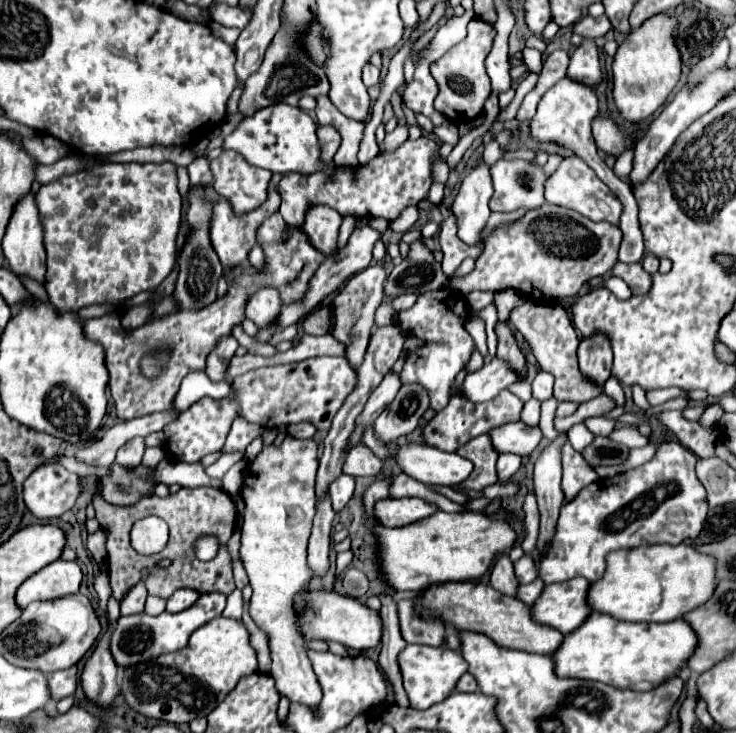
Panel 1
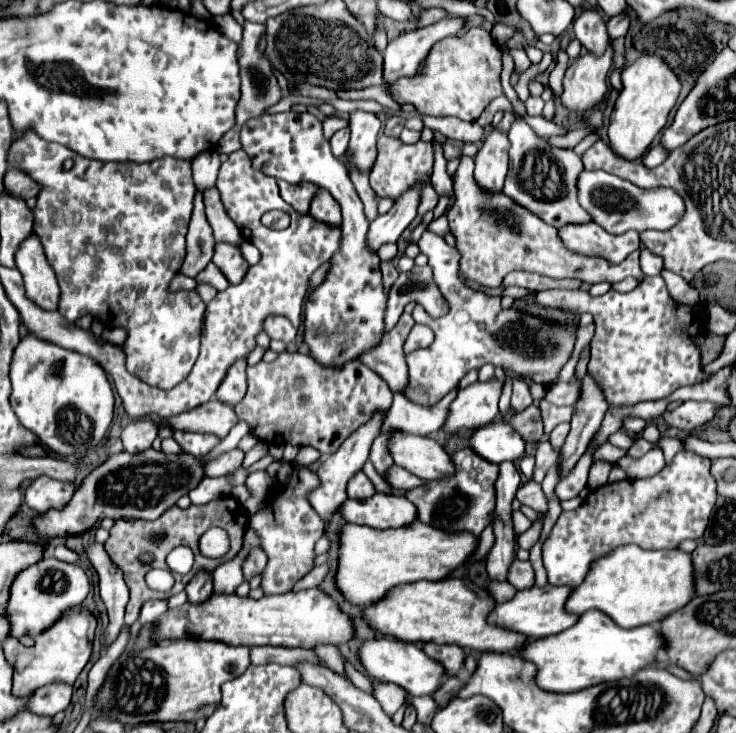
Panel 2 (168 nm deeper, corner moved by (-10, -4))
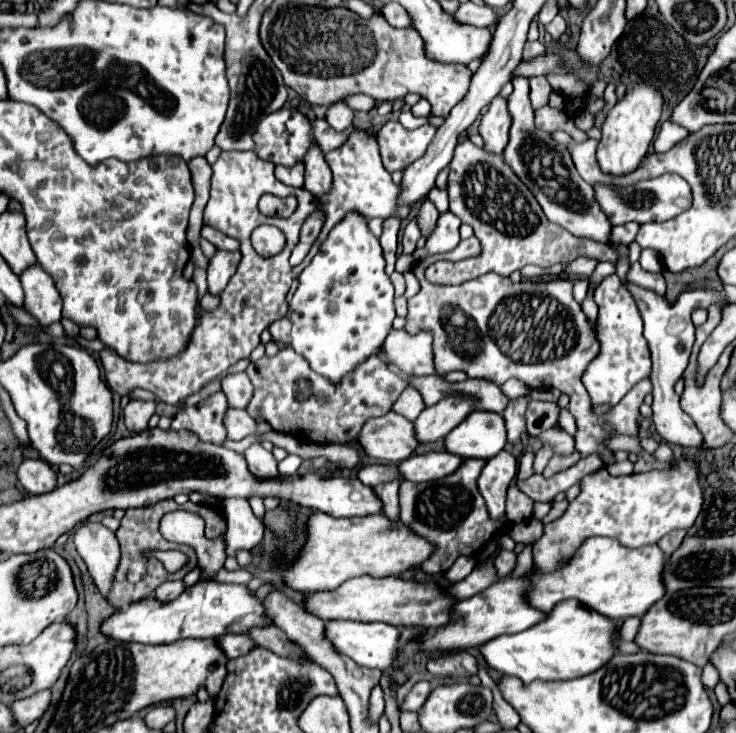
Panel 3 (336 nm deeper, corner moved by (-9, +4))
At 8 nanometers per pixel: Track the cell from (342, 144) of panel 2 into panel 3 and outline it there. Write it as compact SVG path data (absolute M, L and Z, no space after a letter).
M342 100L342 102L334 102L334 104L326 110L324 118L326 118L326 122L328 122L334 130L342 132L344 128L348 128L348 126L352 124L352 120L354 120L354 110L352 110L344 100Z

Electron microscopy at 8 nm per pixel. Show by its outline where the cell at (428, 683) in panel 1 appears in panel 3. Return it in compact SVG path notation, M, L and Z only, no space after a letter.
M330 620L326 622L326 640L330 642L330 646L342 654L352 658L356 664L366 666L366 668L378 668L378 670L386 670L392 666L392 662L396 660L396 644L398 644L398 628L392 624L382 624L382 622L372 622L372 624L364 624L364 622L352 622L352 620Z

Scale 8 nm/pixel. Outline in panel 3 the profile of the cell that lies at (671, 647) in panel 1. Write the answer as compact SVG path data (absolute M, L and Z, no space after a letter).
M562 600L556 604L542 624L534 624L518 634L498 636L480 646L480 652L490 668L502 676L516 676L524 684L532 680L572 680L586 676L602 668L616 652L616 624L614 620L600 616L584 608L578 600Z

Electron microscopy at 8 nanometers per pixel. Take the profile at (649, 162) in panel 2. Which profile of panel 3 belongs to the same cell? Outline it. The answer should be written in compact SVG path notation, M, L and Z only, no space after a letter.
M666 120L660 128L660 134L658 134L656 142L654 142L654 150L656 152L668 152L678 140L684 140L686 136L688 136L686 128L680 128L672 120Z

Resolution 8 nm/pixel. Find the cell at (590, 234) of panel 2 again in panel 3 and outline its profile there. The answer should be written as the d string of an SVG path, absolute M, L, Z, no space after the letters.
M628 222L628 224L622 224L622 226L614 226L612 230L612 238L614 242L620 242L620 244L632 244L636 234L640 230L640 224L638 222Z

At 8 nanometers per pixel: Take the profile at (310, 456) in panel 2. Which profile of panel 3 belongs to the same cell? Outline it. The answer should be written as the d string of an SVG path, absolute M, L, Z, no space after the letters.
M408 386L408 388L402 392L402 396L398 398L398 402L392 406L394 412L404 414L404 416L410 418L412 422L414 422L414 418L416 418L423 409L424 401L422 396L420 396L420 392L418 392L416 388L412 388L412 386Z

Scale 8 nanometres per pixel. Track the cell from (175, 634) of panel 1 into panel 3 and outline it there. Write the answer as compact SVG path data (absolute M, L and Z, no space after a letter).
M230 498L220 504L226 512L226 554L236 556L236 550L252 550L264 532L264 524L254 516L250 504L242 498Z

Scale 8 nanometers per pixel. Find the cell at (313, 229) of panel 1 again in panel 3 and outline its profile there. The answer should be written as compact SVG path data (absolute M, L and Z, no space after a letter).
M314 142L314 148L310 148L310 152L306 152L306 174L304 174L304 188L310 190L314 196L322 196L330 190L332 186L332 172L324 160L324 154L320 152L318 144Z

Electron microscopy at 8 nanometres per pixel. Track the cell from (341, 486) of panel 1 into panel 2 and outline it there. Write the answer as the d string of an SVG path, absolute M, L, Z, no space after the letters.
M357 472L347 484L347 498L351 500L365 500L365 498L371 498L373 494L375 494L375 488L363 472Z

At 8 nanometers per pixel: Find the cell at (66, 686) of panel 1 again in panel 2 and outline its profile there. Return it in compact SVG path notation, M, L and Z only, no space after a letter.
M47 684L35 692L27 710L41 716L55 716L69 706L71 696L73 684Z

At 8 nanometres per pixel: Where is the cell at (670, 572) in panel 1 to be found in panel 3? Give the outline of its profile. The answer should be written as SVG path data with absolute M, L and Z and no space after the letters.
M586 538L574 552L574 556L556 568L554 572L542 574L538 568L532 568L524 574L530 580L530 604L534 604L540 612L550 612L554 604L574 598L594 612L616 618L642 616L654 602L658 602L666 588L662 584L662 568L666 564L666 554L656 546L642 546L628 550L620 546L612 538Z

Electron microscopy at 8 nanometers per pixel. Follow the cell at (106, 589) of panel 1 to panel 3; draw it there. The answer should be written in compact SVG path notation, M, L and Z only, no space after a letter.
M82 522L74 528L74 544L98 590L106 596L120 560L116 534L100 522Z

